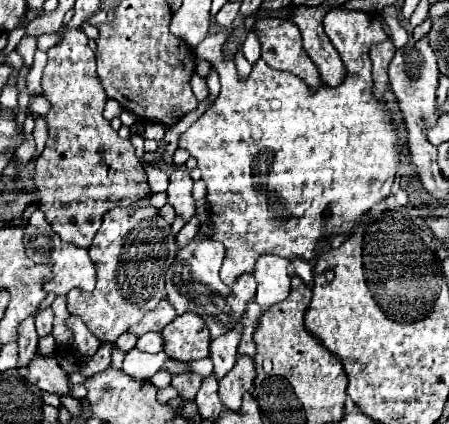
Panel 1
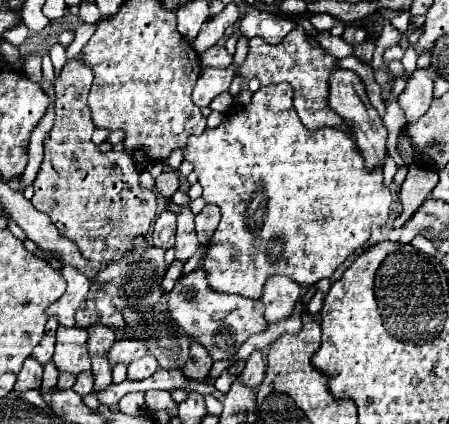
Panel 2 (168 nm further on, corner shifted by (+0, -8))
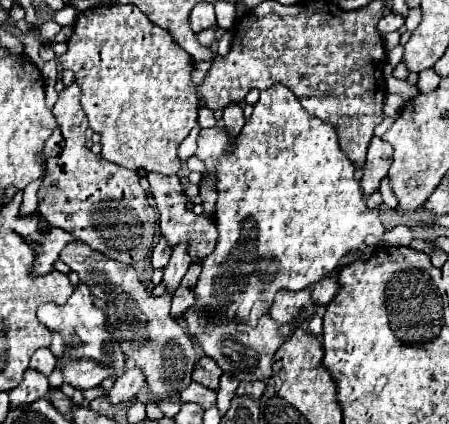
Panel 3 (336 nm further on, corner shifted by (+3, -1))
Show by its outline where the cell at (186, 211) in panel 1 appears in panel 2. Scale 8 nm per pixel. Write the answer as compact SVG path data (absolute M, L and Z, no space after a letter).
M181 206L181 212L177 214L177 242L175 242L175 258L181 262L193 258L193 254L199 248L193 218L195 216L191 214L189 206Z

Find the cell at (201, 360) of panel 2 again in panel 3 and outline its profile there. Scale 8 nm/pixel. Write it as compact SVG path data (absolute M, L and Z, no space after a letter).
M204 355L192 371L192 381L200 383L204 387L210 387L210 389L218 389L218 377L220 375L222 375L222 369L218 369L218 365L214 365L214 359Z

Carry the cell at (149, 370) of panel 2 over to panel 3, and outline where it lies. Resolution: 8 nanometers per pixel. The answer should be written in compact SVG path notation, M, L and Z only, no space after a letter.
M138 365L126 367L124 375L120 375L120 377L116 379L114 387L112 387L110 393L108 393L110 403L122 403L122 401L134 399L134 395L144 387L144 383L146 383L144 371L138 369Z

